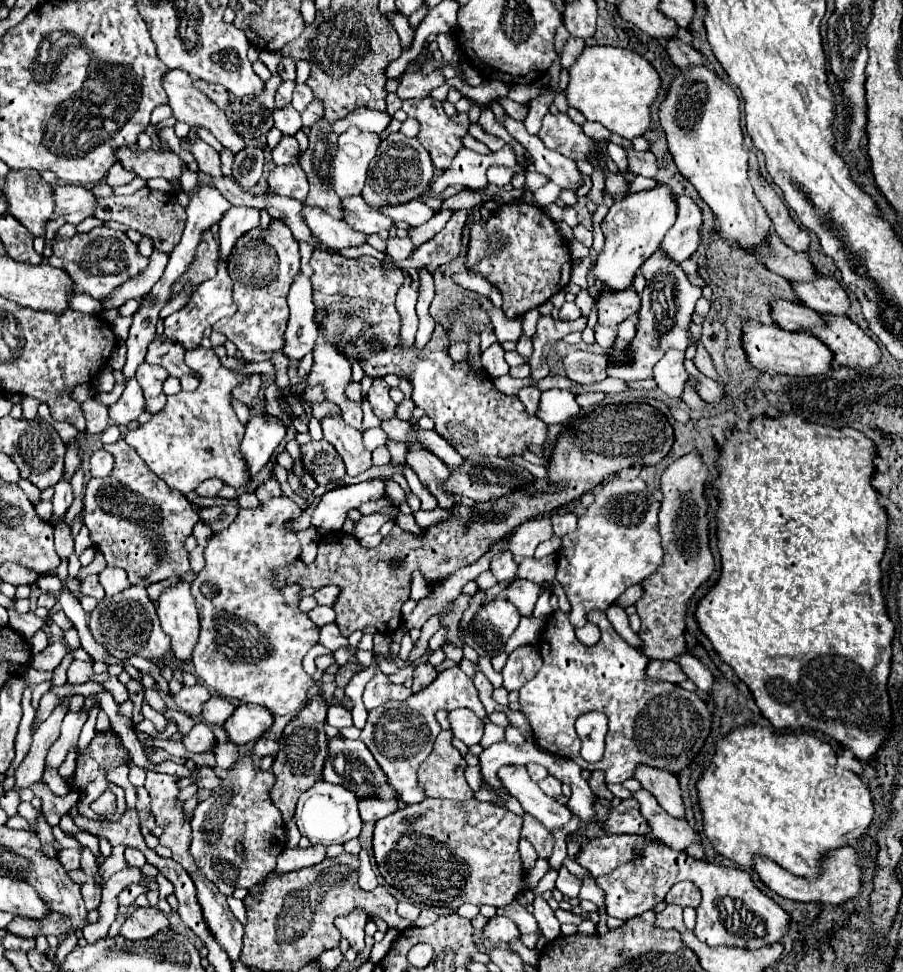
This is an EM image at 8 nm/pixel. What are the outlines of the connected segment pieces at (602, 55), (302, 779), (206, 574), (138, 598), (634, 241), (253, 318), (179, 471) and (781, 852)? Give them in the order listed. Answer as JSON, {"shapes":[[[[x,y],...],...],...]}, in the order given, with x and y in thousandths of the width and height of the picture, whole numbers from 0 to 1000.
{"shapes":[[[[647,48],[629,75],[627,104],[651,124],[660,124],[691,143],[702,143],[720,133],[720,108],[731,92],[731,79],[713,59],[687,48]]],[[[346,717],[339,727],[315,748],[312,758],[310,758],[310,773],[303,781],[301,793],[306,797],[306,808],[301,810],[301,826],[312,834],[315,845],[321,847],[326,843],[326,832],[330,820],[343,812],[350,803],[354,803],[357,797],[357,787],[361,783],[361,762],[363,756],[359,754],[359,742],[361,742],[361,731],[363,723]]],[[[315,509],[288,517],[283,524],[266,524],[252,544],[233,552],[226,567],[228,583],[213,598],[213,614],[217,616],[221,633],[221,655],[213,670],[217,694],[224,697],[228,707],[237,709],[246,717],[290,725],[303,736],[321,736],[337,727],[339,692],[334,688],[334,678],[341,668],[352,662],[352,645],[330,627],[332,602],[323,600],[315,606],[301,604],[301,585],[310,585],[332,573],[332,559],[328,550],[315,542],[321,532],[332,531],[332,528],[332,520]]],[[[142,604],[128,614],[115,614],[102,629],[97,643],[104,659],[128,678],[135,678],[140,672],[140,676],[155,674],[159,678],[175,680],[188,668],[188,655],[177,645],[173,624],[164,616],[162,604]]],[[[726,190],[720,197],[693,201],[689,207],[682,207],[669,227],[667,227],[667,238],[669,238],[669,254],[667,260],[662,260],[660,271],[656,275],[656,283],[660,291],[664,291],[664,299],[693,299],[715,264],[720,264],[726,256],[738,238],[746,231],[749,227],[749,209],[738,190]]],[[[301,227],[297,236],[279,236],[261,248],[252,266],[252,281],[259,291],[259,310],[264,320],[237,334],[268,363],[272,371],[297,371],[303,361],[315,357],[315,341],[319,332],[319,297],[332,277],[330,250],[312,227]]],[[[226,357],[206,361],[204,371],[210,380],[221,384],[221,398],[213,404],[199,402],[186,408],[184,419],[168,427],[162,437],[153,439],[151,443],[142,443],[137,454],[159,472],[166,485],[171,485],[179,495],[184,495],[184,499],[197,503],[202,509],[208,509],[224,495],[235,491],[246,493],[259,503],[275,501],[279,491],[275,489],[272,476],[266,468],[270,437],[264,433],[255,417],[257,398],[270,392],[270,386],[255,384],[255,380],[244,376],[237,361]]],[[[822,746],[813,748],[793,764],[791,793],[782,791],[771,806],[773,830],[777,836],[777,857],[788,871],[822,892],[833,890],[835,880],[855,884],[886,902],[908,898],[906,886],[913,876],[935,871],[952,863],[966,847],[968,830],[959,806],[944,793],[928,789],[926,775],[917,764],[910,764],[895,754],[859,756],[850,748]]]]}

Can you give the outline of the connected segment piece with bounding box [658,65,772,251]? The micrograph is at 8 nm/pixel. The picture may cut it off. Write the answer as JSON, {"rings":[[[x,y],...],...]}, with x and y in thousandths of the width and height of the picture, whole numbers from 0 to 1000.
{"rings":[[[784,69],[749,71],[738,102],[731,106],[729,120],[749,172],[793,221],[793,238],[802,248],[826,258],[844,252],[855,229],[828,186],[828,155],[822,149],[819,104],[811,90]]]}

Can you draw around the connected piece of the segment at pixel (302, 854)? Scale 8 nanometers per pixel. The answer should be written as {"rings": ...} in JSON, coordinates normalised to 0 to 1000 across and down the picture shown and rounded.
{"rings":[[[348,869],[348,871],[341,871],[341,873],[332,873],[332,871],[315,873],[308,882],[306,896],[317,898],[317,896],[350,890],[350,888],[359,886],[359,876],[361,876],[361,871],[357,871],[357,869]]]}

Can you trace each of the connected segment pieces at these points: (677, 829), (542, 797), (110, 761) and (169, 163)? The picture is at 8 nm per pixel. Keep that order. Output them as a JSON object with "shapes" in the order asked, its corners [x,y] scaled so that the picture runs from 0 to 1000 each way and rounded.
{"shapes":[[[[700,814],[700,820],[707,824],[709,828],[709,838],[715,843],[715,847],[720,849],[722,859],[735,867],[742,873],[749,876],[757,876],[766,865],[773,865],[775,859],[762,851],[759,843],[749,843],[742,841],[724,822],[724,818],[720,814]]],[[[558,787],[556,791],[551,791],[551,801],[558,808],[558,812],[576,824],[583,836],[594,841],[602,851],[618,853],[631,845],[631,834],[627,832],[627,828],[607,820],[587,801],[578,787]]],[[[106,754],[106,758],[102,760],[102,764],[97,766],[97,771],[93,771],[93,773],[86,777],[86,789],[84,789],[84,795],[81,796],[82,803],[80,803],[80,811],[86,816],[95,816],[87,817],[87,823],[92,824],[85,826],[86,835],[89,837],[99,843],[105,843],[105,836],[103,833],[100,833],[100,828],[111,819],[111,816],[113,816],[115,812],[122,812],[122,814],[128,818],[131,826],[133,826],[133,834],[126,836],[126,843],[122,844],[130,845],[134,841],[140,832],[137,812],[128,810],[128,808],[124,808],[124,806],[117,803],[115,789],[122,789],[122,787],[137,787],[137,785],[140,785],[137,781],[142,781],[142,773],[135,769],[133,760],[131,760],[126,754]]],[[[153,147],[148,149],[137,149],[128,157],[131,168],[151,178],[157,184],[168,184],[168,182],[182,182],[182,184],[199,184],[202,180],[202,166],[197,159],[182,157],[182,155],[171,155],[171,153],[155,153]]]]}

